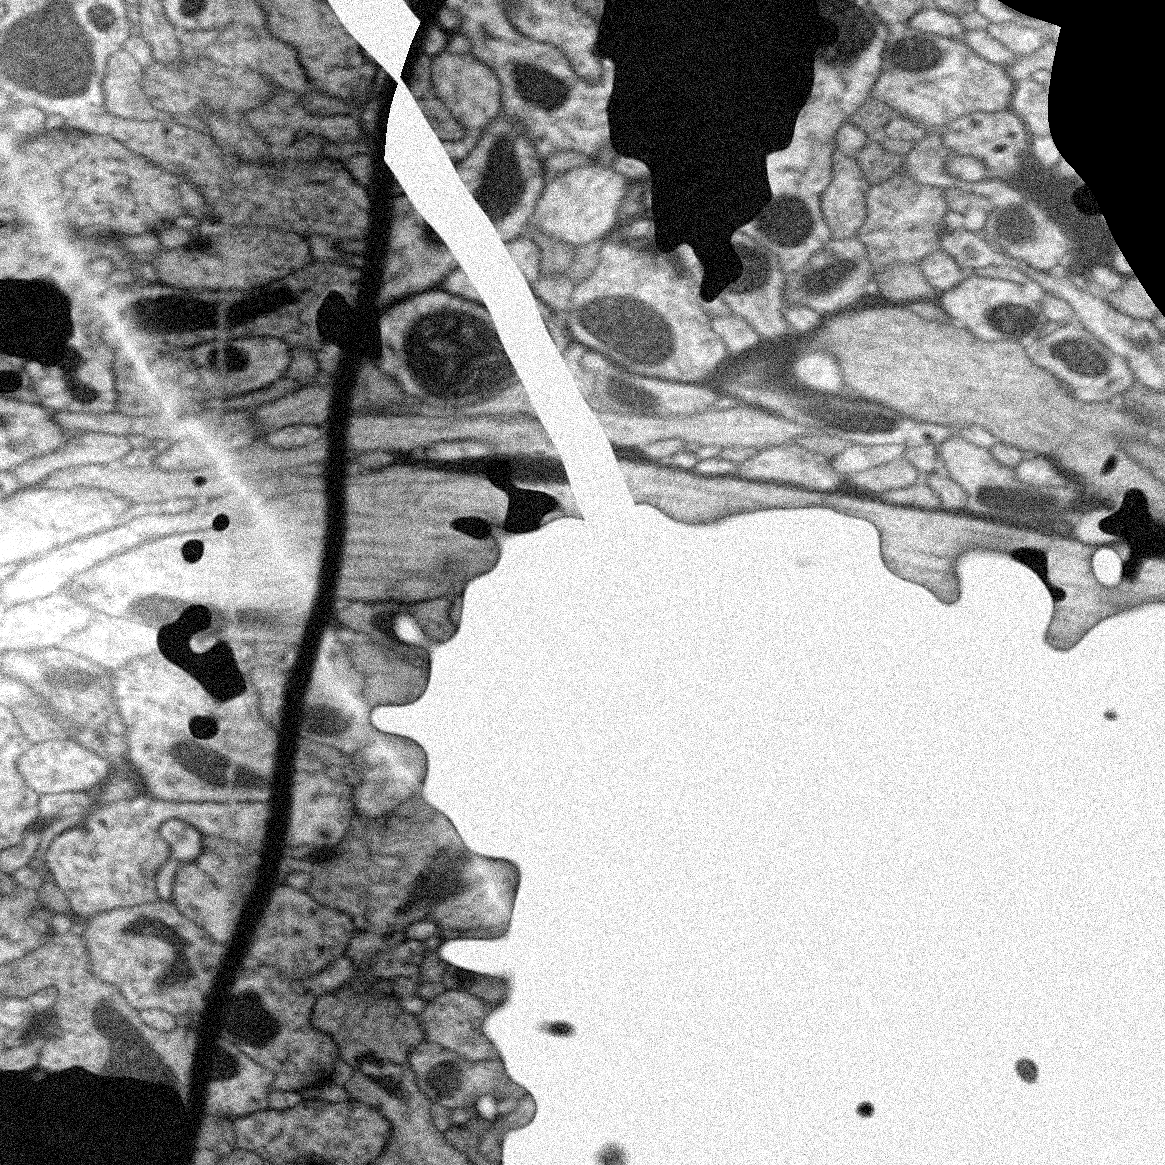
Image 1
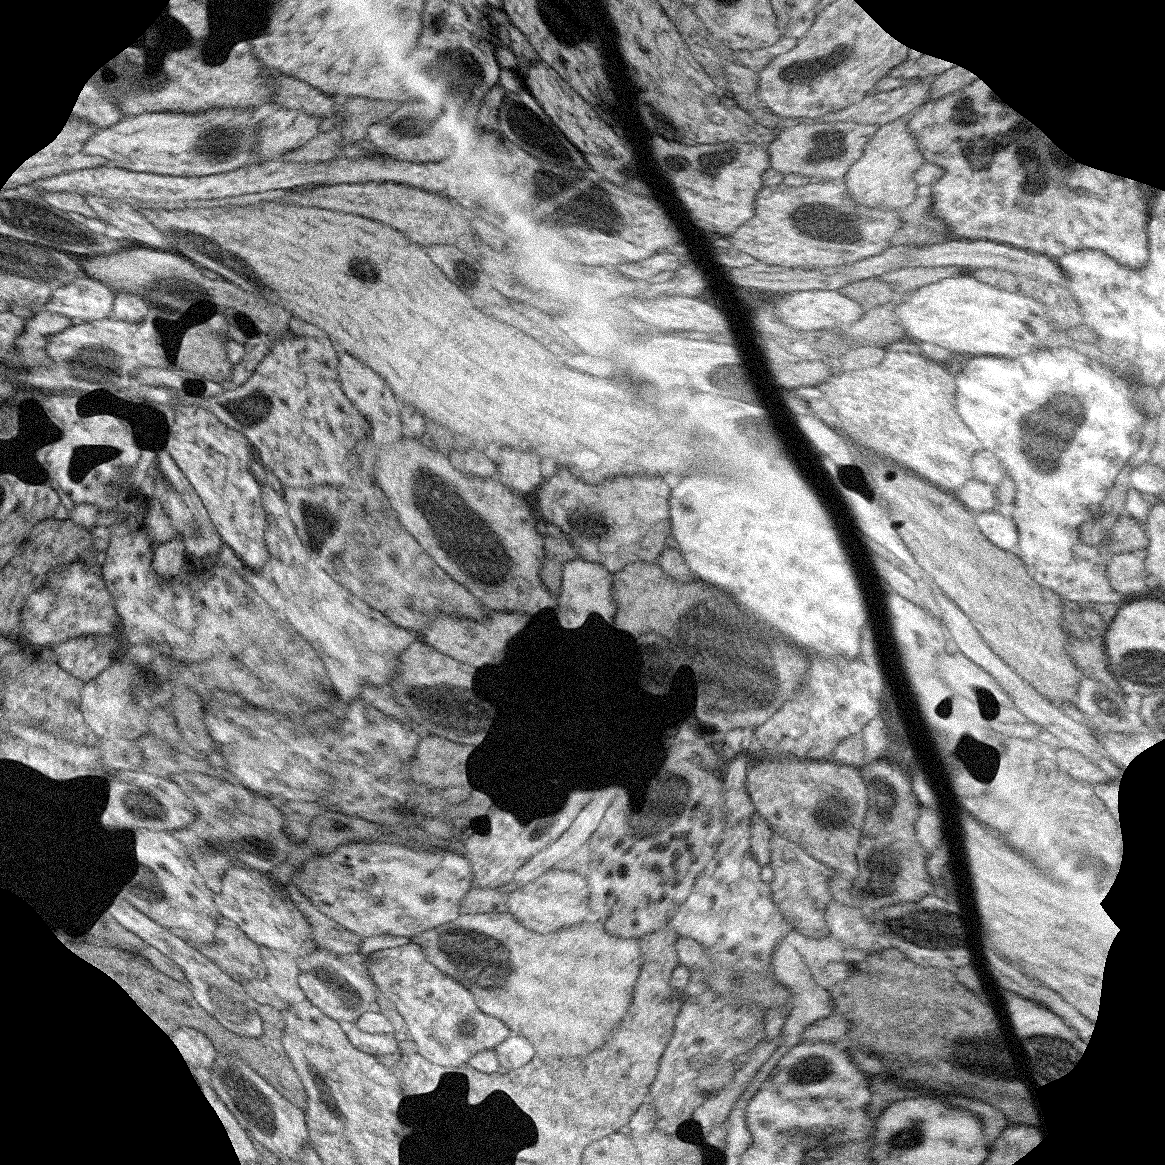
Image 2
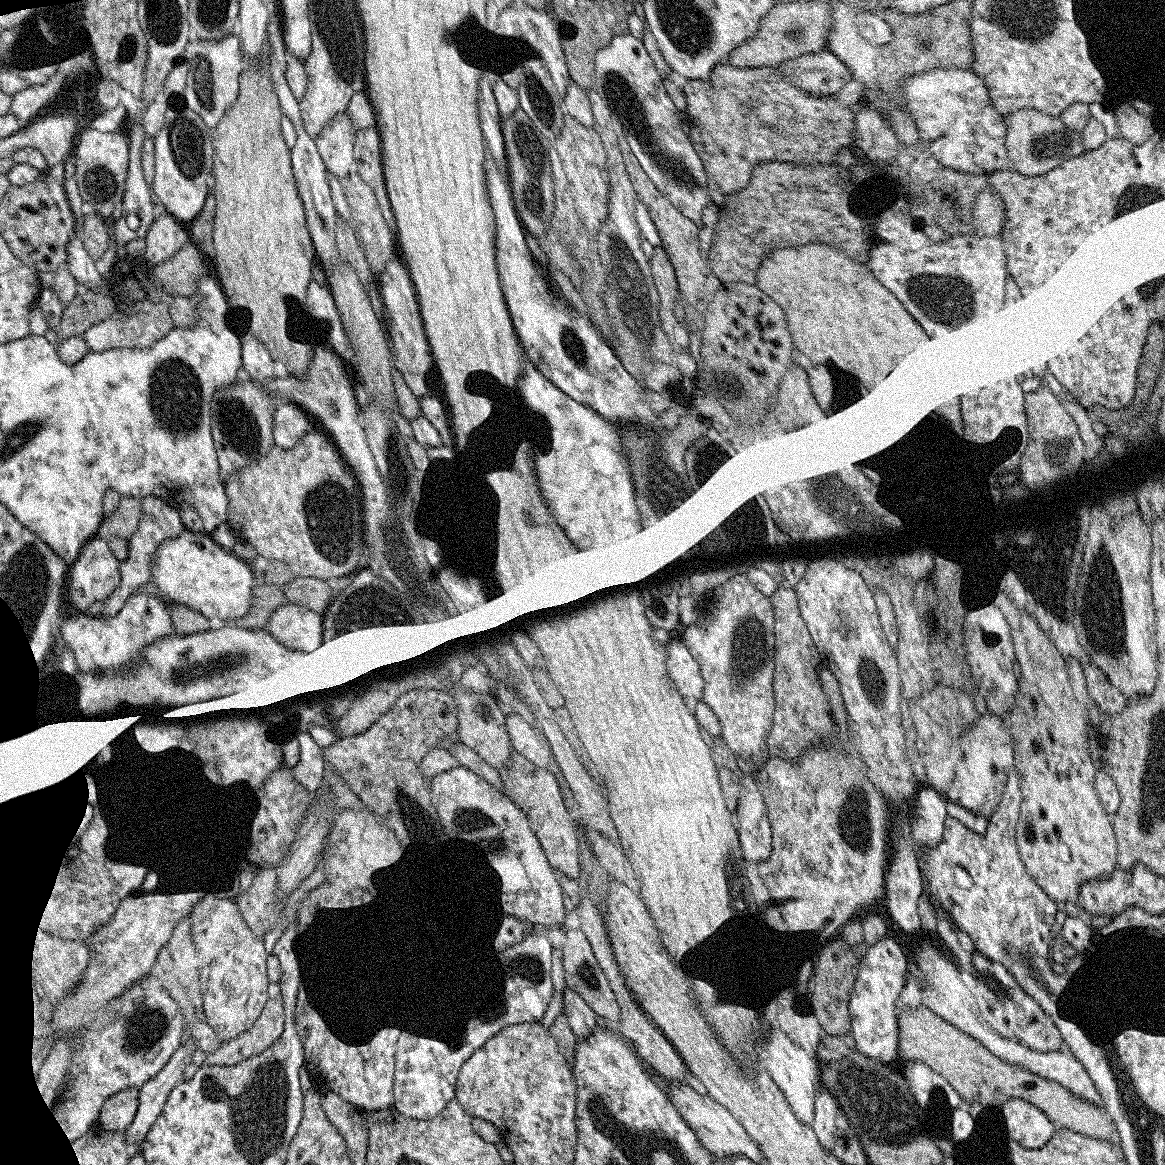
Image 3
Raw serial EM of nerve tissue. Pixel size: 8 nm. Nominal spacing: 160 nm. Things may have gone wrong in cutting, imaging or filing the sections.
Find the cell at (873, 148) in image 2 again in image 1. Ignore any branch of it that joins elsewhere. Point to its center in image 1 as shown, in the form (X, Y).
(473, 93)

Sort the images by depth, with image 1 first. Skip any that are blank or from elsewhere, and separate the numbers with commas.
1, 3, 2

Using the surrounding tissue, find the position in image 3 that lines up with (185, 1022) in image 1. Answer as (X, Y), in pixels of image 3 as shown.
(1102, 752)

